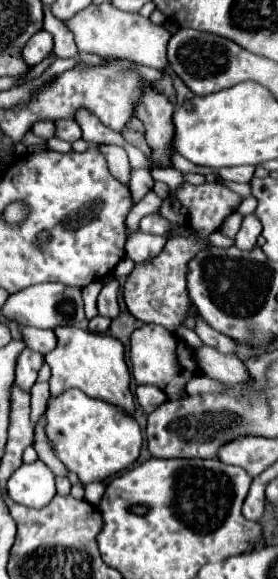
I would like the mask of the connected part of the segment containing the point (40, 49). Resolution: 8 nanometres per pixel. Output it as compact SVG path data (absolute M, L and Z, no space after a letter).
M40 30L38 34L34 34L34 38L28 40L28 44L22 50L22 56L24 56L28 66L34 66L34 64L40 64L44 58L50 56L52 46L54 46L54 40L52 40L50 32Z

